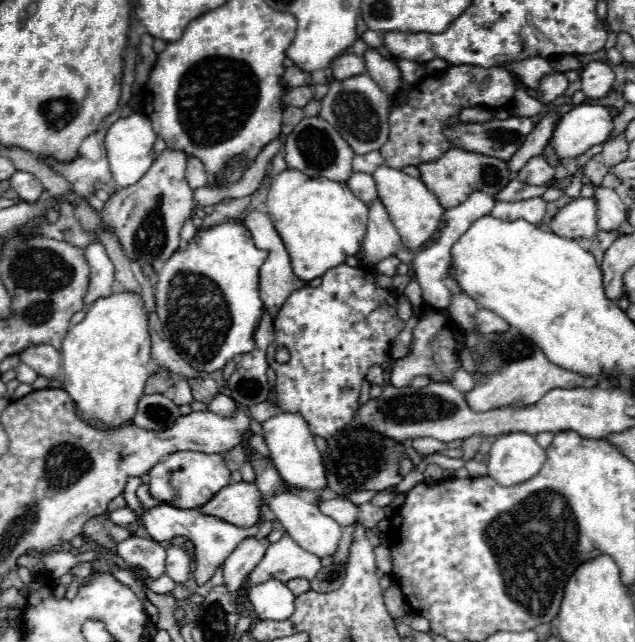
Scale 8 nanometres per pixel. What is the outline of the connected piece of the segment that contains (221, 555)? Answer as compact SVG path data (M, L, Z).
M130 478L126 488L124 488L124 500L126 500L126 506L136 514L136 520L138 524L142 524L146 528L146 532L158 542L170 541L177 536L186 536L192 544L194 544L194 562L196 562L196 568L192 572L192 578L198 586L206 584L214 572L218 570L218 566L228 558L228 554L248 536L252 536L256 530L258 530L258 524L252 526L252 528L238 528L238 526L232 526L232 524L226 524L224 520L218 520L218 518L212 518L212 516L202 516L200 508L192 508L192 510L180 510L180 508L174 508L170 504L160 504L156 508L150 508L150 510L144 510L140 500L136 498L136 488L142 484L140 478Z

